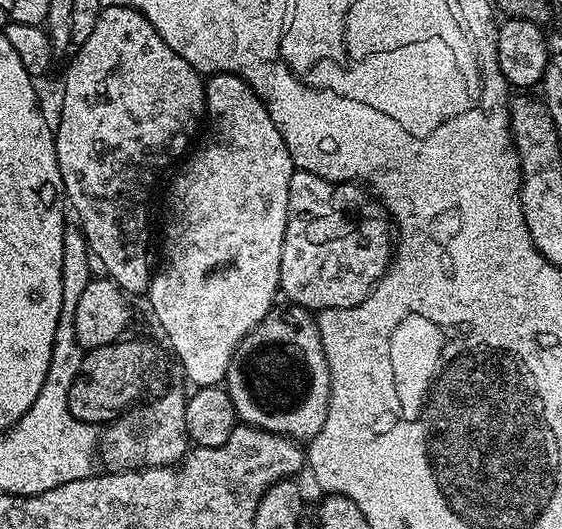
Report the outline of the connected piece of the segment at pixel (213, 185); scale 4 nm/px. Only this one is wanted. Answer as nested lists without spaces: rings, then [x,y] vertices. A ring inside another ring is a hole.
[[[215,72],[205,85],[204,116],[207,121],[214,121],[206,137],[205,132],[201,137],[202,145],[193,149],[194,157],[192,152],[181,165],[182,173],[170,188],[170,201],[166,204],[170,221],[162,244],[162,265],[159,268],[157,265],[151,275],[148,293],[150,308],[194,388],[221,385],[236,346],[275,307],[274,295],[277,297],[280,292],[280,254],[290,197],[288,182],[296,170],[264,102],[239,76]]]

